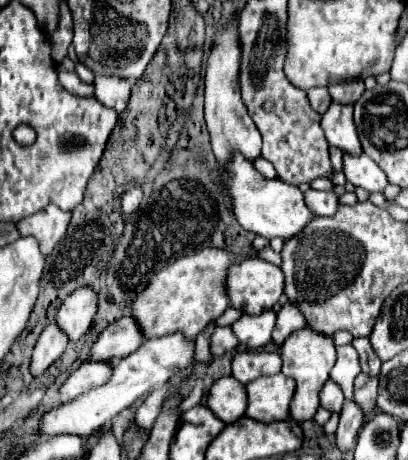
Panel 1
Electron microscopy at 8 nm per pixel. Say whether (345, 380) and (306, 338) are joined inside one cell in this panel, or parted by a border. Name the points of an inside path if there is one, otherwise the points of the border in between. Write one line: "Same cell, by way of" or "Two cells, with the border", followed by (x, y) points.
Two cells, with the border (329, 379), (330, 372), (332, 371), (332, 368), (334, 367), (334, 364), (337, 360), (337, 352), (335, 346)

